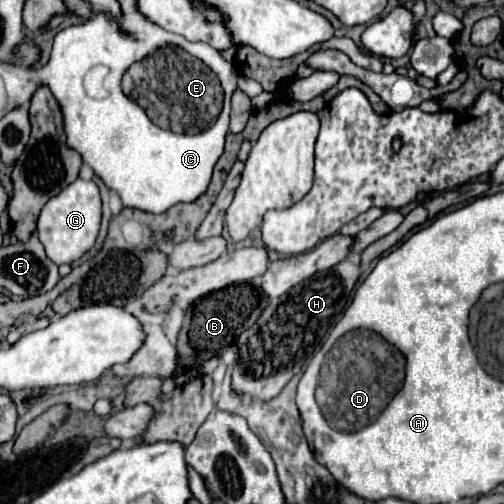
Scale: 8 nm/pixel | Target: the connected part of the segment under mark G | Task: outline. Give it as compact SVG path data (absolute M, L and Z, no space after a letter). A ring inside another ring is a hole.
M76 179L66 189L62 189L56 197L52 197L38 219L38 237L44 245L46 257L50 257L56 265L68 263L72 265L84 253L88 253L98 237L100 231L100 217L102 217L102 203L100 193L94 181Z

